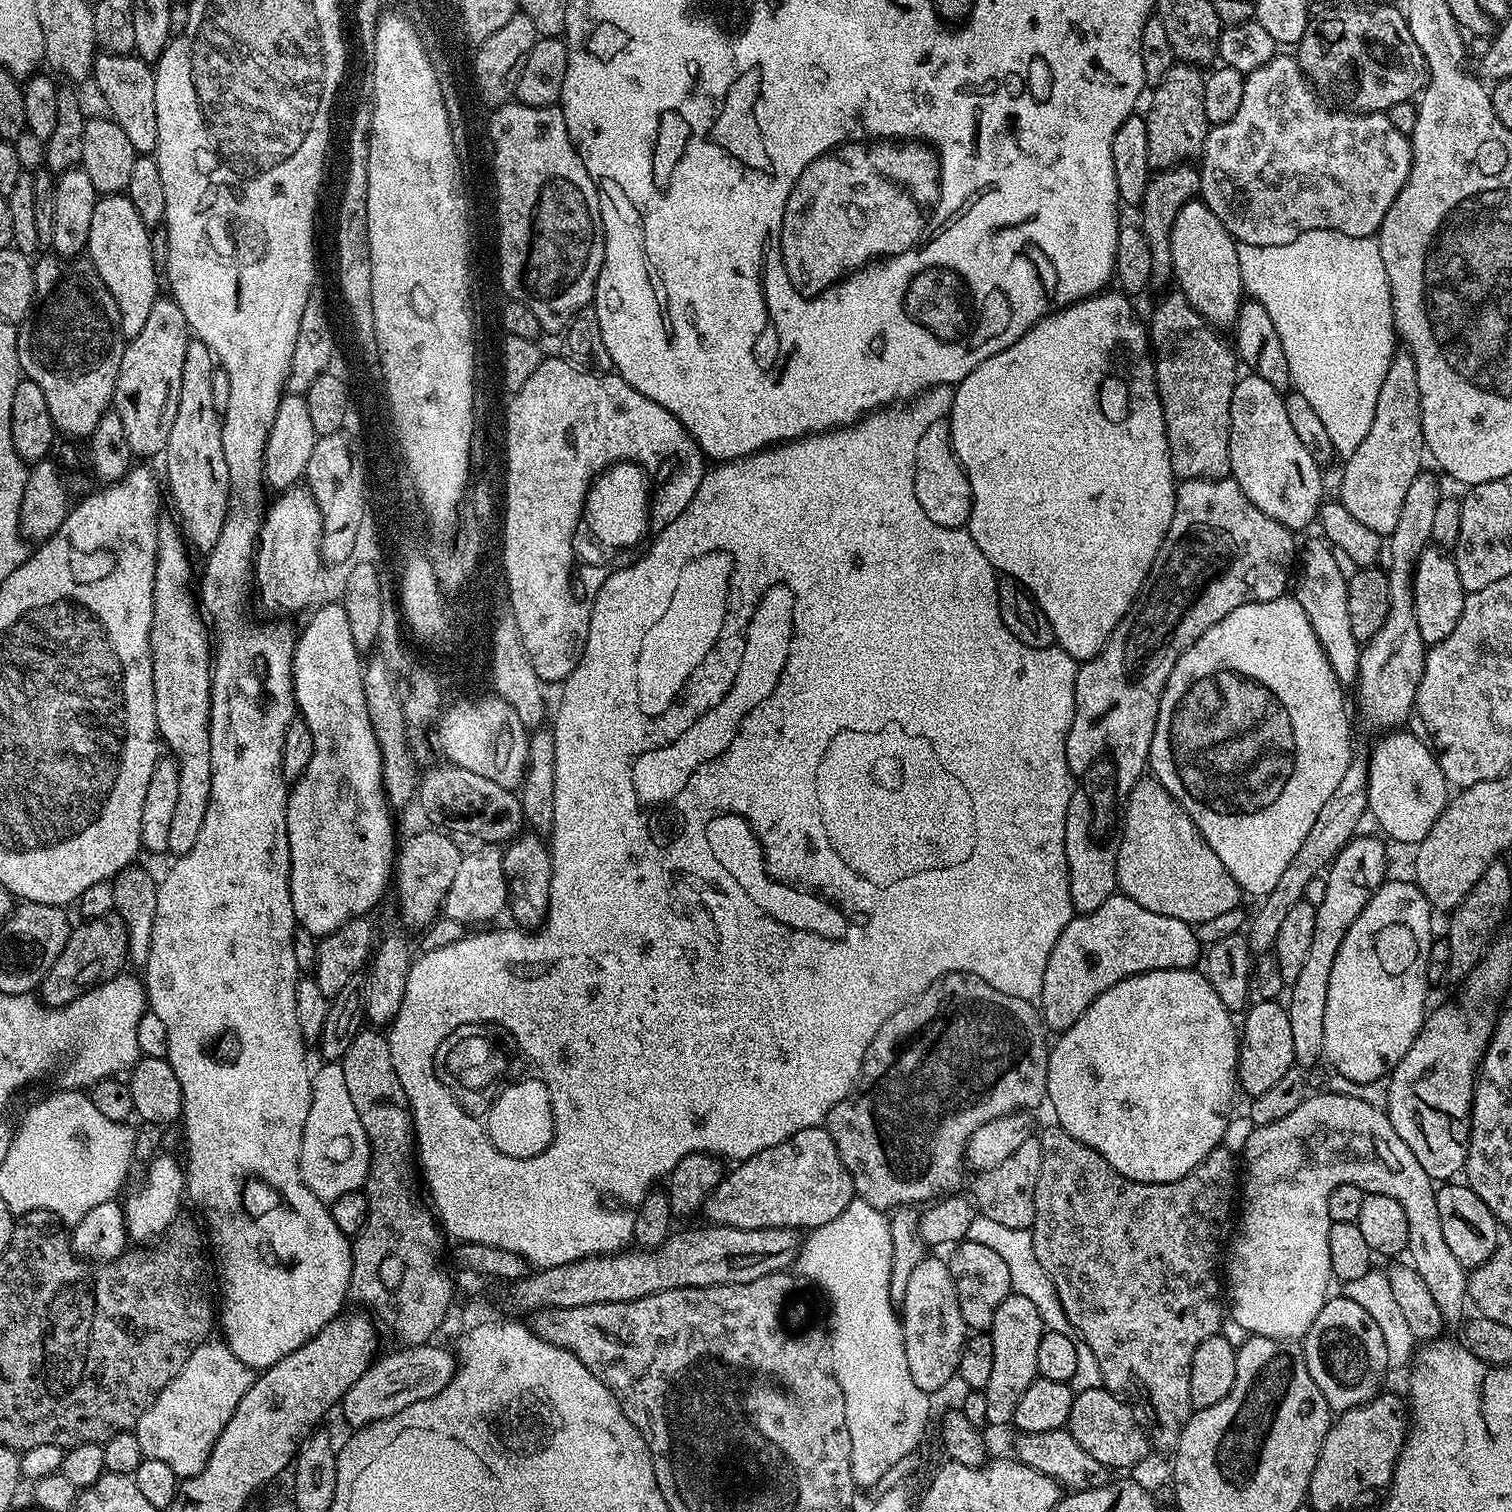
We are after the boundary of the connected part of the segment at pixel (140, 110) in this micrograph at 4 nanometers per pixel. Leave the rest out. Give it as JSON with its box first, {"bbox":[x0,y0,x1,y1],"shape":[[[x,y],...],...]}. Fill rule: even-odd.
{"bbox":[91,51,158,154],"shape":[[[101,51],[92,63],[91,79],[96,80],[96,88],[108,107],[107,115],[118,122],[118,126],[122,126],[130,146],[134,146],[137,154],[155,153],[158,142],[158,110],[154,102],[156,73],[153,65],[135,54],[123,56],[117,52]]]}

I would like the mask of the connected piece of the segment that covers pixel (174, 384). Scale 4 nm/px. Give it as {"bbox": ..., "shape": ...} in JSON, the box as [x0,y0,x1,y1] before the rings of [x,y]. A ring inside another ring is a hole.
{"bbox":[114,298,190,457],"shape":[[[158,298],[146,317],[146,326],[127,341],[116,379],[114,411],[118,418],[122,418],[126,442],[133,457],[159,457],[163,453],[166,438],[170,438],[170,429],[174,427],[174,418],[178,414],[182,361],[186,359],[189,339],[190,329],[186,314],[182,314],[182,306],[171,298]]]}

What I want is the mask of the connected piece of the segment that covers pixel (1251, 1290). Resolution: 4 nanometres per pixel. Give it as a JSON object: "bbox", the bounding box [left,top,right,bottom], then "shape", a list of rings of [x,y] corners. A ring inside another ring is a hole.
{"bbox":[1226,1092,1462,1341],"shape":[[[1320,1092],[1317,1096],[1309,1095],[1298,1110],[1286,1114],[1279,1122],[1262,1124],[1251,1130],[1244,1144],[1244,1160],[1242,1156],[1244,1209],[1241,1212],[1239,1209],[1240,1225],[1237,1228],[1235,1225],[1226,1252],[1226,1296],[1232,1299],[1232,1316],[1238,1327],[1245,1328],[1245,1333],[1275,1340],[1299,1341],[1307,1334],[1314,1318],[1318,1318],[1322,1306],[1330,1298],[1328,1283],[1334,1280],[1330,1254],[1327,1250],[1316,1252],[1316,1236],[1323,1237],[1328,1231],[1326,1198],[1330,1190],[1343,1184],[1363,1188],[1365,1193],[1386,1194],[1406,1210],[1407,1251],[1412,1252],[1411,1263],[1426,1286],[1430,1286],[1430,1294],[1434,1294],[1434,1302],[1438,1302],[1438,1310],[1445,1321],[1452,1322],[1460,1312],[1462,1269],[1458,1258],[1454,1258],[1446,1247],[1446,1238],[1442,1238],[1434,1181],[1422,1166],[1418,1166],[1418,1158],[1410,1154],[1410,1146],[1398,1138],[1383,1107],[1375,1108],[1370,1101],[1360,1096],[1347,1096],[1344,1092]]]}

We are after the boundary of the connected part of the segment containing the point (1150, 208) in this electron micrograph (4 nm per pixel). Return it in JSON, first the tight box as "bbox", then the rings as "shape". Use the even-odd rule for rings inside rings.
{"bbox":[1138,163,1200,289],"shape":[[[1191,163],[1176,164],[1173,168],[1162,168],[1153,171],[1148,178],[1146,194],[1138,205],[1140,220],[1138,227],[1146,236],[1150,246],[1153,289],[1160,288],[1164,283],[1173,279],[1172,255],[1170,254],[1170,234],[1174,226],[1174,218],[1178,218],[1178,210],[1186,206],[1188,200],[1197,199],[1200,195],[1200,169]]]}

